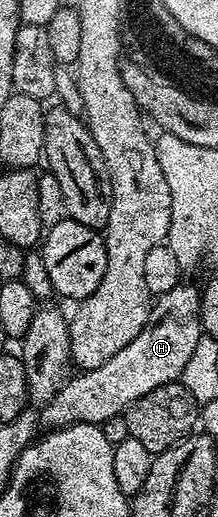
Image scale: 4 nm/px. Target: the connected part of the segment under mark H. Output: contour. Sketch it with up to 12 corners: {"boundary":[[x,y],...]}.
{"boundary":[[201,288],[156,297],[115,358],[70,375],[40,427],[105,424],[180,381]]}

